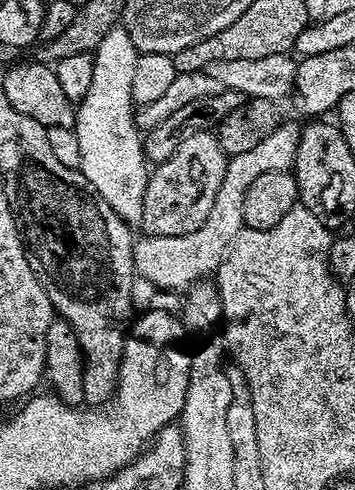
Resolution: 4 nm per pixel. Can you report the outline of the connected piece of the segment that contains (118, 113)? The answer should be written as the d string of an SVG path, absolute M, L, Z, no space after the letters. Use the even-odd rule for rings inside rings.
M117 25L102 37L98 49L94 53L94 78L90 81L90 90L86 97L76 107L75 132L78 146L82 152L82 161L78 170L86 177L88 186L118 213L121 221L129 225L139 225L142 221L142 201L146 197L146 185L150 174L150 164L144 158L144 140L141 128L134 120L134 104L132 90L134 89L134 69L138 65L140 52L136 50L134 41L130 41L130 33L124 31L123 26Z

